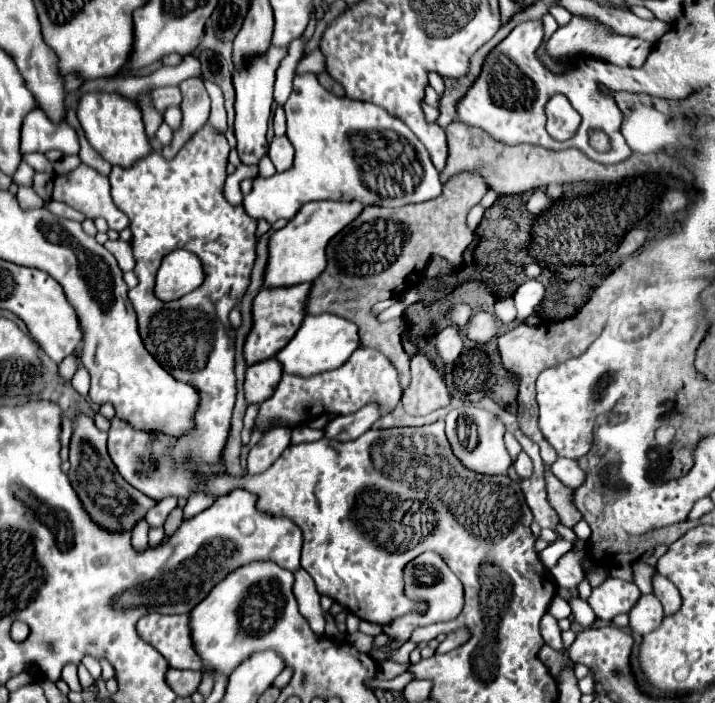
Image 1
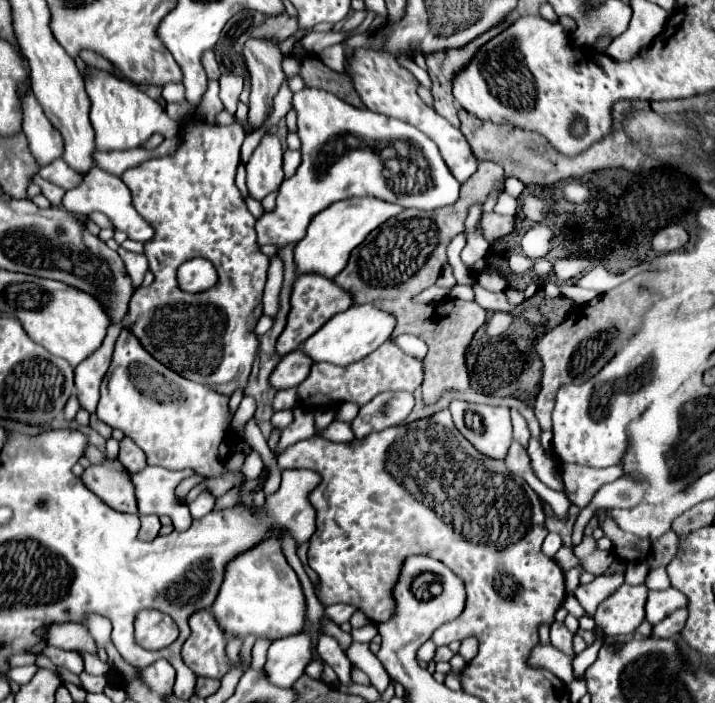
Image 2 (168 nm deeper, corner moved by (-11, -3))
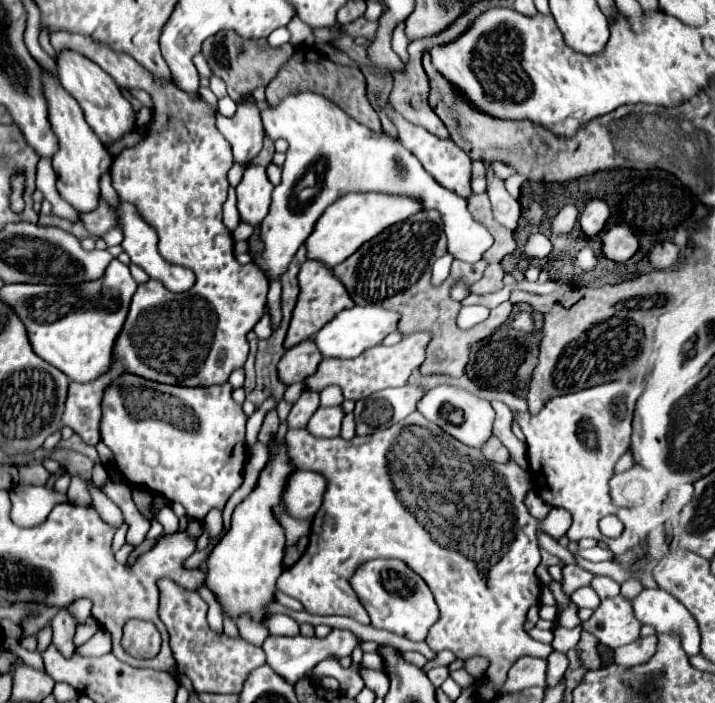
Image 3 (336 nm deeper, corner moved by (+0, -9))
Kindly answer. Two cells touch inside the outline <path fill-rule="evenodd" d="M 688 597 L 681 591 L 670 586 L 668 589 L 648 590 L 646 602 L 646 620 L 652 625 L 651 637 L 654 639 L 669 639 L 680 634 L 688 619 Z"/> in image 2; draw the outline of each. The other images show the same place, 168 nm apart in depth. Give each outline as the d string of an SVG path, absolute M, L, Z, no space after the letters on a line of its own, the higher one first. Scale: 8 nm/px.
M673 586L663 591L648 590L646 620L650 625L655 626L673 612L688 608L688 605L688 597L683 592L675 590Z
M683 608L668 615L667 618L652 626L651 637L654 639L669 639L680 634L688 619L688 608Z

